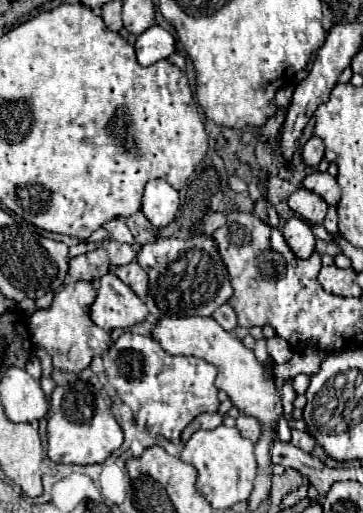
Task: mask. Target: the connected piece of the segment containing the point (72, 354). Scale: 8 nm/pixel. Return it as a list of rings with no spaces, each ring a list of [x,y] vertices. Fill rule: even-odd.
[[[71,282],[65,284],[53,298],[47,310],[35,310],[27,320],[27,330],[31,334],[33,344],[45,348],[51,358],[53,366],[67,372],[81,372],[89,366],[91,358],[101,354],[109,348],[109,332],[97,328],[89,316],[89,306],[93,304],[97,290],[91,282]]]

